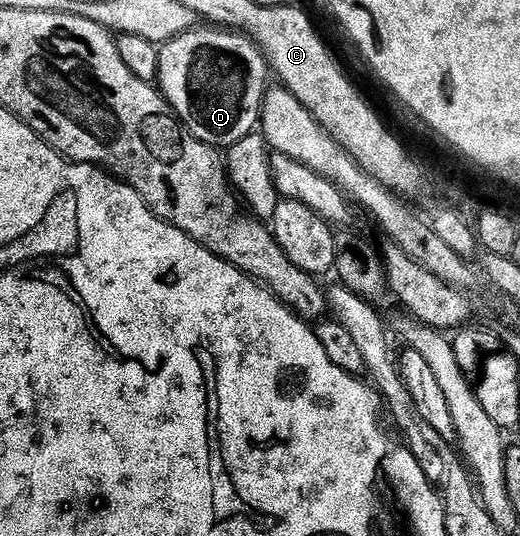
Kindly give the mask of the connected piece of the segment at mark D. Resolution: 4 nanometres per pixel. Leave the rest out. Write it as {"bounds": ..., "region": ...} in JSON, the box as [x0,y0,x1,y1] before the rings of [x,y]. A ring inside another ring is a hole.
{"bounds":[159,28,271,148],"region":[[[194,28],[160,47],[159,89],[169,101],[169,107],[174,114],[181,119],[182,126],[197,142],[206,142],[208,146],[218,148],[228,148],[258,129],[263,117],[265,92],[271,85],[271,71],[264,54],[244,34],[218,32],[213,28],[201,29]],[[208,46],[221,46],[225,54],[213,54],[213,50],[209,50]],[[233,50],[241,50],[241,58],[245,58],[245,62],[241,62],[241,68],[238,71],[234,70],[237,62],[233,62]],[[220,58],[225,58],[225,72],[222,71]]]}

